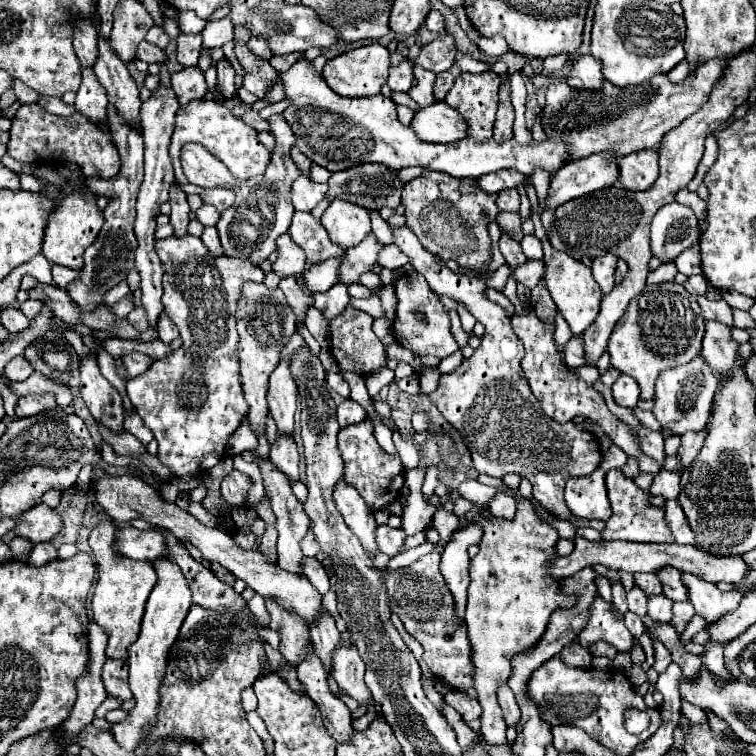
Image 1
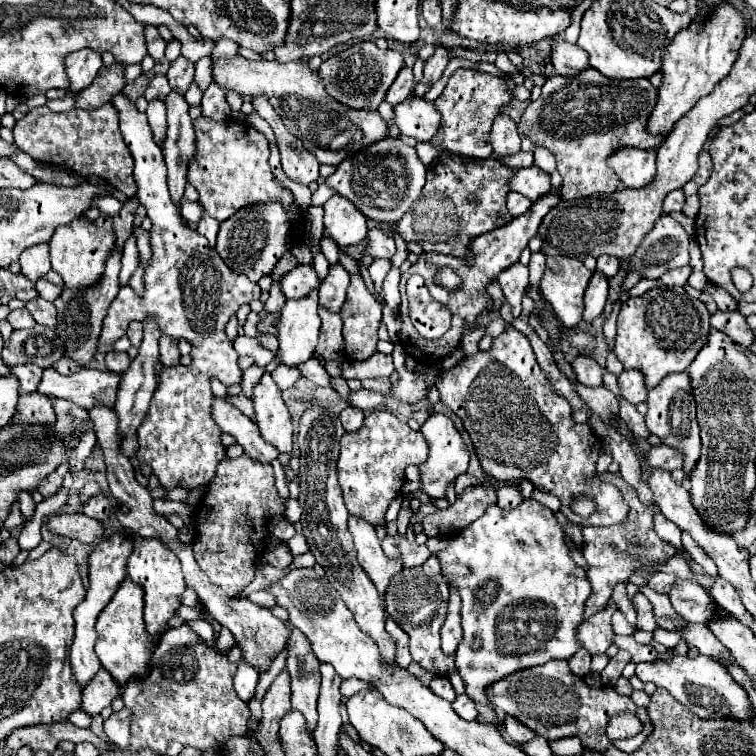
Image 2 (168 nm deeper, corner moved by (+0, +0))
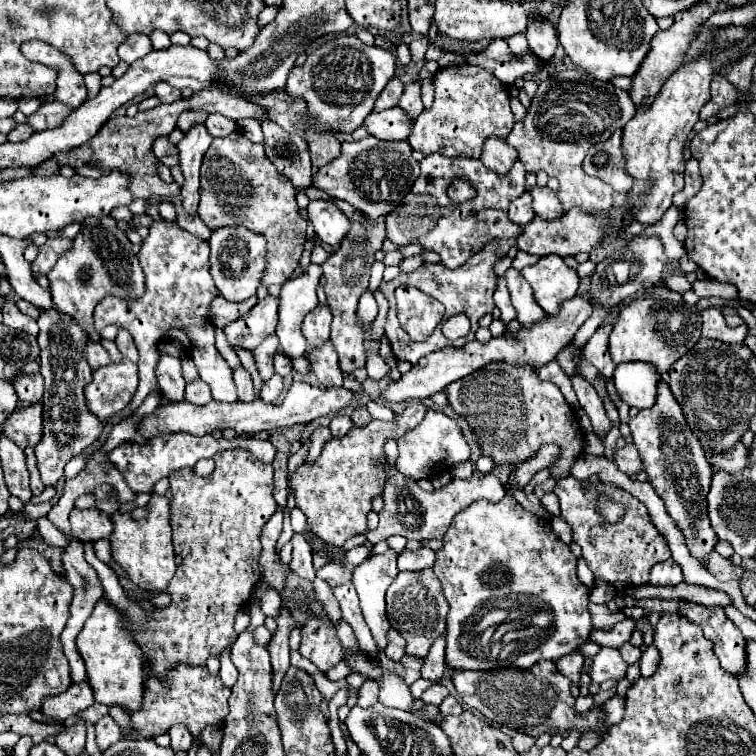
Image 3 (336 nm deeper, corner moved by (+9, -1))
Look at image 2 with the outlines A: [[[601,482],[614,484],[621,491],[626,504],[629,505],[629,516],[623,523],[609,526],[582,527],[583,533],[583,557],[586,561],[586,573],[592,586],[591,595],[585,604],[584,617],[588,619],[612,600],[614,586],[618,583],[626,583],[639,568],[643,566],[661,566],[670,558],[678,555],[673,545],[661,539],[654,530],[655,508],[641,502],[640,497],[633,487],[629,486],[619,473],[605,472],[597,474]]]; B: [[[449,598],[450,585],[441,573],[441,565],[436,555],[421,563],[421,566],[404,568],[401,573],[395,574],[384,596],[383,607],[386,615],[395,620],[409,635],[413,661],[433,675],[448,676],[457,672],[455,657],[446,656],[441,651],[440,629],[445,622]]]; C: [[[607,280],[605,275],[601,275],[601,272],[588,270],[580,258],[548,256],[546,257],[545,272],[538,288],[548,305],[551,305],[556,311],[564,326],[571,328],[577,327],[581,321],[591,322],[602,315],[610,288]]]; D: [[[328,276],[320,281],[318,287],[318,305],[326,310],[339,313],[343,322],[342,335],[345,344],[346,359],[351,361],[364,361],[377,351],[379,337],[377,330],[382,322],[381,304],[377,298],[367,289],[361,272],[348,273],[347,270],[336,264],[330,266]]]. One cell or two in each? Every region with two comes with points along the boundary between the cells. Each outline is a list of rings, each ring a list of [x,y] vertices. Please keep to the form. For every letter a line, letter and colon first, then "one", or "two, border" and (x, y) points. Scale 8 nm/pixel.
A: one
B: one
C: two, border (594, 272), (584, 289), (582, 320)
D: two, border (349, 273), (345, 297), (340, 310), (337, 312)

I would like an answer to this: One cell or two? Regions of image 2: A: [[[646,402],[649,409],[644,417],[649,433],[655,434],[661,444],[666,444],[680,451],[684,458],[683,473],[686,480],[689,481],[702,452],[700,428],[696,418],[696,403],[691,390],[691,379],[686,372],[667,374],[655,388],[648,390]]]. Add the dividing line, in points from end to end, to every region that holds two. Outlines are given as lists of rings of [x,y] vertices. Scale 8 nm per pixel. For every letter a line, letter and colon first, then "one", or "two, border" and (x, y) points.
A: one

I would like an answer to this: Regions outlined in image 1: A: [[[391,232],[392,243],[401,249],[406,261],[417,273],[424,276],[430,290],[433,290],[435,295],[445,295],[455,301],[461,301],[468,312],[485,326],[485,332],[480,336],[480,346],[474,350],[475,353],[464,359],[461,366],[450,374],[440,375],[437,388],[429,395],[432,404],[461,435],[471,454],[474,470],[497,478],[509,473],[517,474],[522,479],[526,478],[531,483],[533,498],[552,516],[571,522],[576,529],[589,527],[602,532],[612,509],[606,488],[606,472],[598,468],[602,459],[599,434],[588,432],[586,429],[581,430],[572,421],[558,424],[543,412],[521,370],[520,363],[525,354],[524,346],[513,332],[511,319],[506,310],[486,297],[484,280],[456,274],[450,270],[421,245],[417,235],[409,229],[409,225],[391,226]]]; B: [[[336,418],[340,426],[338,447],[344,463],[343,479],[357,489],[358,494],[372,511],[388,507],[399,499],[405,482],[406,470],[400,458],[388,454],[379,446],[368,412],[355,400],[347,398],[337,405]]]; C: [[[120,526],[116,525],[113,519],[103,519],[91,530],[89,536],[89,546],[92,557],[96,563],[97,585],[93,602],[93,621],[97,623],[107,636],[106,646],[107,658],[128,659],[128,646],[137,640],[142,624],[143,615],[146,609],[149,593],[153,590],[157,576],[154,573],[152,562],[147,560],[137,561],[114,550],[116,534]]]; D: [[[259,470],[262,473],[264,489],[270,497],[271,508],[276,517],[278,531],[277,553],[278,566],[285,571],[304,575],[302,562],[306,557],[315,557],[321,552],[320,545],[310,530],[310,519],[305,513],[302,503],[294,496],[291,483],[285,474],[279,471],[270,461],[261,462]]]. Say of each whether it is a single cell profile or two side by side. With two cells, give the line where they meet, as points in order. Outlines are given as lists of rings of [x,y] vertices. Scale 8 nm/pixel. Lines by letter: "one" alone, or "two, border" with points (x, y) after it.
A: two, border (598, 468), (572, 477), (564, 486), (563, 496), (565, 504), (578, 517), (604, 522)
B: two, border (368, 418), (354, 423), (340, 428)
C: one
D: two, border (309, 529), (299, 542), (300, 550), (306, 556)

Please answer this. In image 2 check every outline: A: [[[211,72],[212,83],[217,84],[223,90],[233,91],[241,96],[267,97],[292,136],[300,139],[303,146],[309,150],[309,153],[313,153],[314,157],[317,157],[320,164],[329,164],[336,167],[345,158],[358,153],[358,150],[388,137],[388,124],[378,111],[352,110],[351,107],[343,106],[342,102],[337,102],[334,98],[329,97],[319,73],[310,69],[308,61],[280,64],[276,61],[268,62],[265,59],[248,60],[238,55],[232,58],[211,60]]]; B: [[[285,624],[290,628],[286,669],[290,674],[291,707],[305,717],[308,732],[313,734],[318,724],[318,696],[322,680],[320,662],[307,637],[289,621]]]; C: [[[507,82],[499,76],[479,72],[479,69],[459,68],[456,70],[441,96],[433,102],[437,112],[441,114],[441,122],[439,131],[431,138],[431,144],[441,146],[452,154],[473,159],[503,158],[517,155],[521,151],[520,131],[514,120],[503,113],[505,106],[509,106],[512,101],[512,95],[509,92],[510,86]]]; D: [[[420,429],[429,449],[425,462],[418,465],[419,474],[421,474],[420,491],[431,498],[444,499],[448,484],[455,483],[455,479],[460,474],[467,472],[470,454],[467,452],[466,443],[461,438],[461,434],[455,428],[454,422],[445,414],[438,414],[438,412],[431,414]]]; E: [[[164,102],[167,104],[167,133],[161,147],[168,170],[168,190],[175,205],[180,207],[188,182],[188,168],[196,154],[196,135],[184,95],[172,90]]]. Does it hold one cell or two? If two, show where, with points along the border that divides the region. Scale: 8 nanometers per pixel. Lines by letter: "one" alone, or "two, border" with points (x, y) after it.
A: one
B: one
C: two, border (502, 113), (491, 124), (489, 143), (492, 156)
D: one
E: one

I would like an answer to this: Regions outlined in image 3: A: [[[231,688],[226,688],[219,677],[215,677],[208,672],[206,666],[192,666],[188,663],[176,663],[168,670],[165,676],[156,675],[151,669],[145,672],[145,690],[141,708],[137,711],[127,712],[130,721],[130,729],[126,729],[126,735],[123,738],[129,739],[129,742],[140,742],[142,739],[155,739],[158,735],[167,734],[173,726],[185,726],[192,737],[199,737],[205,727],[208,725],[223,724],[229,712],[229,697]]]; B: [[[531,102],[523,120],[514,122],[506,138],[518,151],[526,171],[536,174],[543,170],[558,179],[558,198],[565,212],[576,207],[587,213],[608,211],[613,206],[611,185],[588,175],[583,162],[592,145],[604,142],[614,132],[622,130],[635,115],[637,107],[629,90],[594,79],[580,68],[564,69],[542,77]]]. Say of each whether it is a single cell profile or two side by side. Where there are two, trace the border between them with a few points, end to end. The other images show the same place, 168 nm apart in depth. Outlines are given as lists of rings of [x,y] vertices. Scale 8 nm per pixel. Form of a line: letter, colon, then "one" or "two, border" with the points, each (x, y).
A: one
B: one

